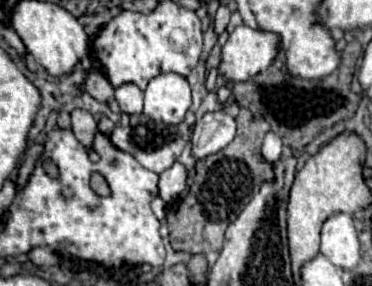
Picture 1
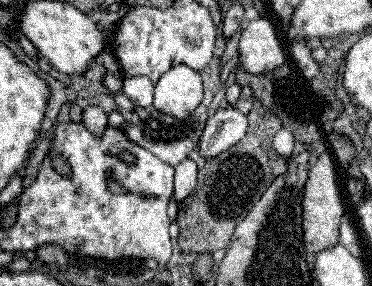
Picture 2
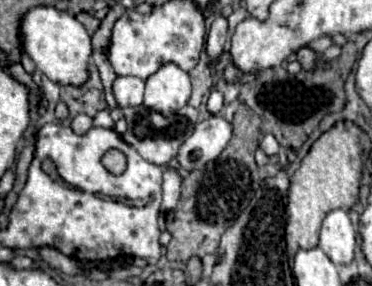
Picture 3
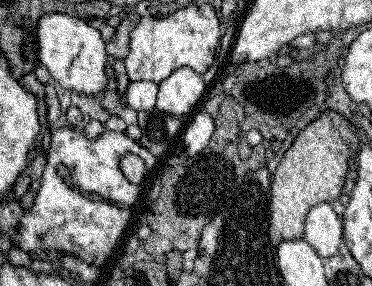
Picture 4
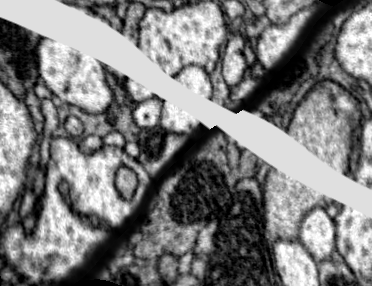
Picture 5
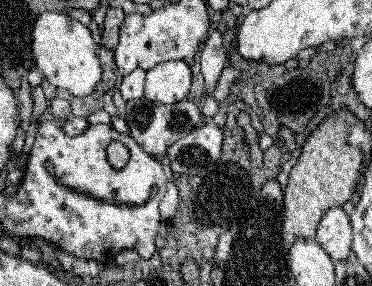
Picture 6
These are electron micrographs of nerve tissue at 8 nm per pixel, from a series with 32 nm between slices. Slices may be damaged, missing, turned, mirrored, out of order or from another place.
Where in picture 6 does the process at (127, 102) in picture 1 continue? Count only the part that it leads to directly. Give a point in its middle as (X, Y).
(132, 89)

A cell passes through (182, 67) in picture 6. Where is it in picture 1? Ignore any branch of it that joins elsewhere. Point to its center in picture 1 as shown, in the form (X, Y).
(167, 99)

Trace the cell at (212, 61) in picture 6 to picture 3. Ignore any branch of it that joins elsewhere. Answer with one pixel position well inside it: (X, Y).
(217, 37)

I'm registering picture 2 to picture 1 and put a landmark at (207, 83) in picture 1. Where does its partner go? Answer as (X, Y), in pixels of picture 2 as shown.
(220, 79)

